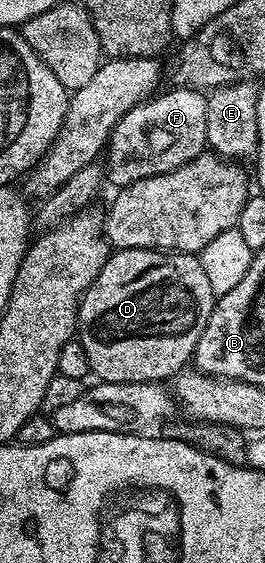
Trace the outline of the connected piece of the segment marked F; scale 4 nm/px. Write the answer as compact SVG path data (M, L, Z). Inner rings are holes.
M173 87L171 91L161 91L143 100L114 126L106 145L106 180L109 185L116 184L115 187L121 189L142 178L164 174L205 151L207 95L192 88Z

